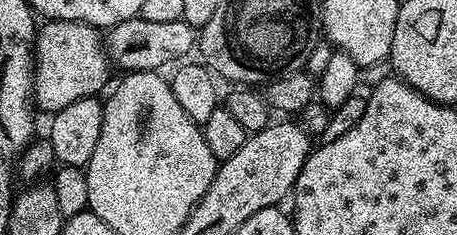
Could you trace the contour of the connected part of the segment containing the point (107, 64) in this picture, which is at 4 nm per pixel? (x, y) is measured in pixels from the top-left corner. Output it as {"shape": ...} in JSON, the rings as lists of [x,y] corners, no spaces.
{"shape":[[[60,18],[44,21],[35,35],[33,53],[35,56],[33,102],[38,109],[40,106],[41,109],[48,110],[48,115],[54,116],[58,110],[69,108],[69,104],[77,100],[102,95],[112,81],[113,66],[107,57],[104,39],[96,27],[84,22]]]}

